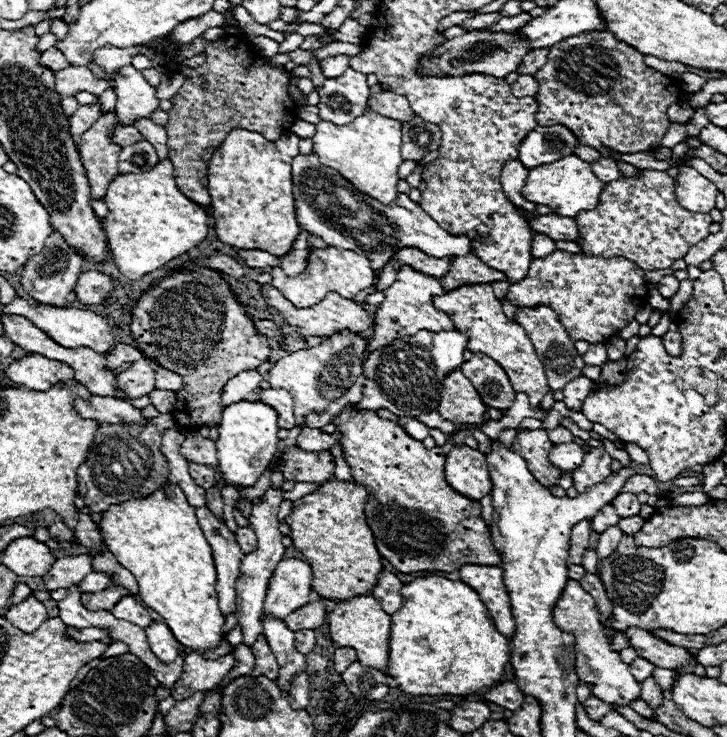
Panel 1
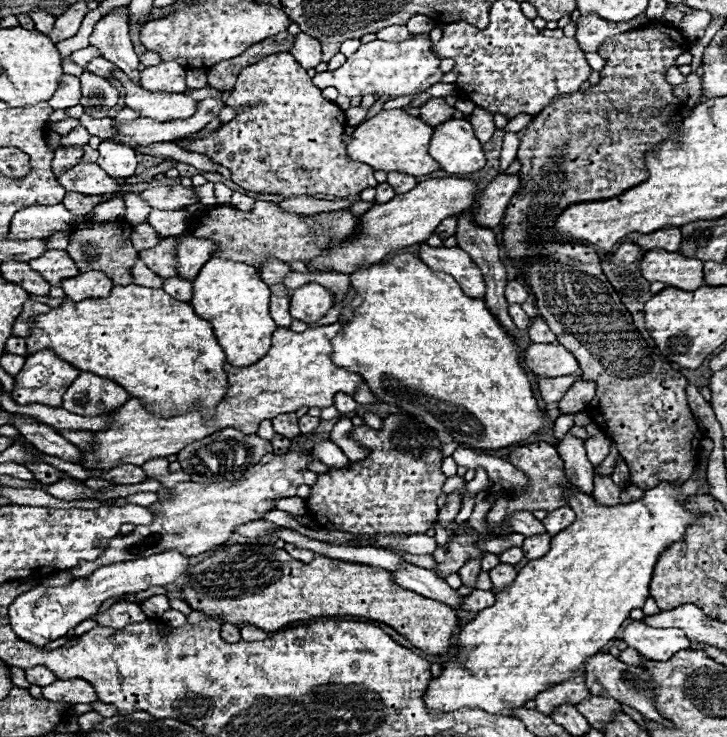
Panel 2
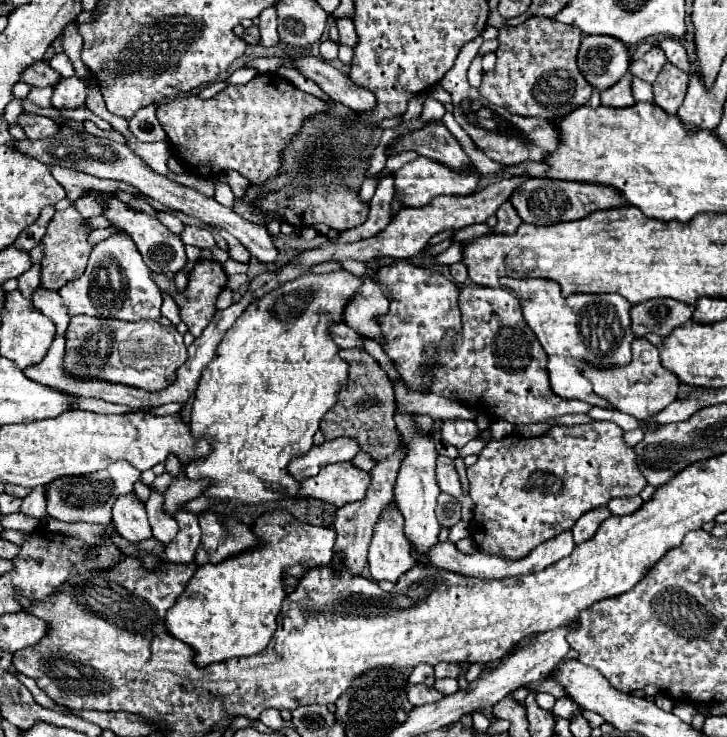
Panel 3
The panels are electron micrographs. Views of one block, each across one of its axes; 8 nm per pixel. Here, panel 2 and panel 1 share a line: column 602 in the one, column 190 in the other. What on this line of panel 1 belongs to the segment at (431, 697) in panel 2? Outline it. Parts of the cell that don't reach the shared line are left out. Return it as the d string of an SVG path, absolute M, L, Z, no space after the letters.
M170 482L166 490L158 488L144 498L132 498L122 504L108 506L108 510L102 512L100 530L108 550L120 560L120 564L124 564L124 568L128 568L136 576L140 584L140 600L144 602L144 606L156 610L164 618L164 624L172 630L180 644L194 648L196 652L210 650L220 644L226 618L218 608L218 598L214 590L216 564L212 558L212 548L196 520L194 508L188 504L184 492L176 484Z

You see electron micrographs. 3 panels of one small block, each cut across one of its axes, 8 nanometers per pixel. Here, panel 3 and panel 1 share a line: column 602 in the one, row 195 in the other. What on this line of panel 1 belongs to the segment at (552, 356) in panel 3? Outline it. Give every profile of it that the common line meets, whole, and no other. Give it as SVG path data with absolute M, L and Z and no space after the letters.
M316 152L296 156L292 160L296 218L302 230L320 236L328 246L348 248L360 252L372 260L372 268L380 270L400 248L420 248L428 256L466 256L472 252L470 238L466 234L454 236L440 228L418 202L412 202L408 194L400 194L392 204L384 206L378 200L356 190L340 172L320 164Z

